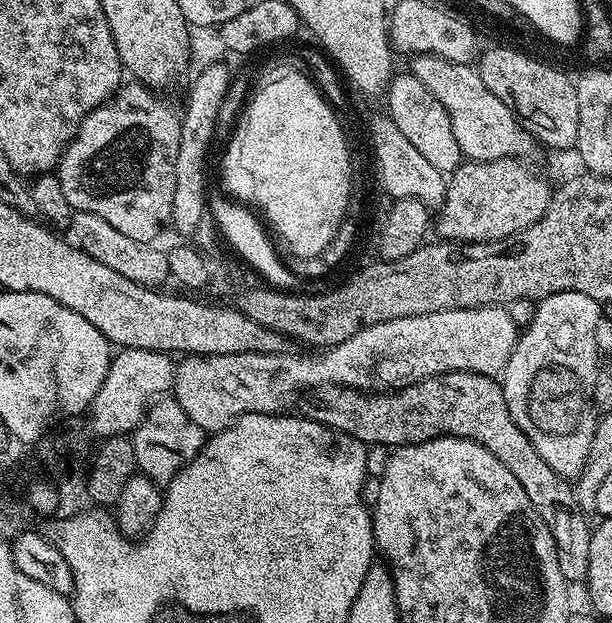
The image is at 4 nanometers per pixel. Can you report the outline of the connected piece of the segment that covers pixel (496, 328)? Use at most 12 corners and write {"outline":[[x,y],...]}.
{"outline":[[503,306],[411,315],[308,353],[189,355],[176,404],[205,433],[337,383],[499,376]]}

